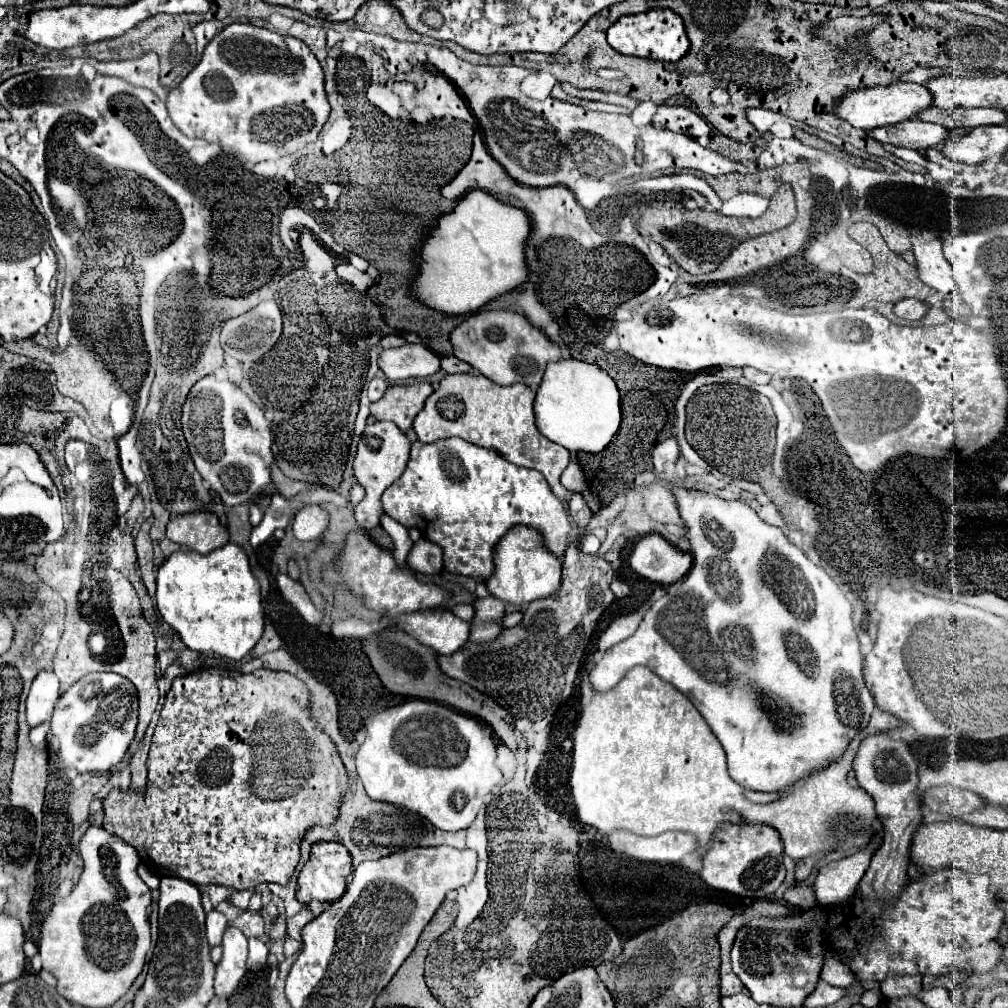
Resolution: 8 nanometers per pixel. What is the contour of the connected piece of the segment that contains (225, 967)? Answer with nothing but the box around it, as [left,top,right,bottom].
[216,927,248,997]

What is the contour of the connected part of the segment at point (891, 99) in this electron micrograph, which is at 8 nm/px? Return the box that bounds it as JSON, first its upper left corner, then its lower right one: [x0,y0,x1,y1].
[836,83,934,129]

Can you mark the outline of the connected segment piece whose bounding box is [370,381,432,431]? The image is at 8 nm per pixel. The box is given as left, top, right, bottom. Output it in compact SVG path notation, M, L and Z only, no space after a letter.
M426 381L388 387L386 395L370 405L370 411L378 421L392 421L400 431L408 431L428 395L432 395L432 385Z

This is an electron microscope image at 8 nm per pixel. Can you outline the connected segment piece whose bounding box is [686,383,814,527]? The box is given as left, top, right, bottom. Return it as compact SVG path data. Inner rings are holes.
M732 383L702 385L688 401L686 413L688 413L686 439L696 449L696 453L702 453L706 463L710 463L712 467L716 467L718 471L730 477L740 477L746 481L760 483L764 491L770 495L770 499L776 503L776 507L780 509L784 523L790 527L800 527L800 513L814 513L814 503L784 491L778 477L774 477L772 473L770 463L772 463L772 453L776 443L776 437L774 437L776 415L772 411L770 401L764 395ZM706 433L710 433L708 437L710 447L706 445L708 443Z

